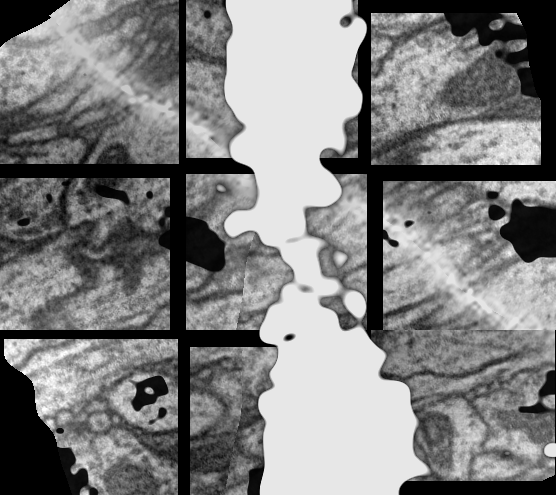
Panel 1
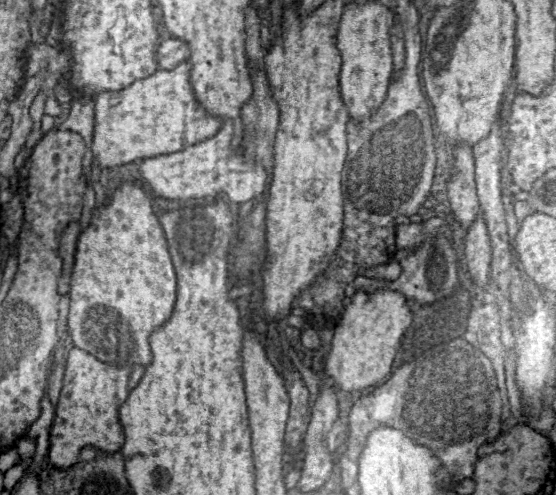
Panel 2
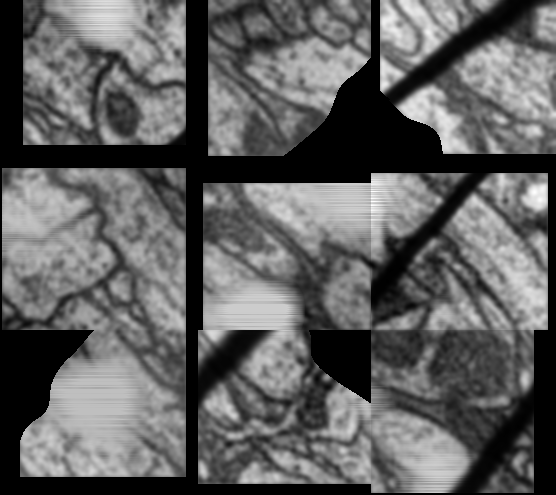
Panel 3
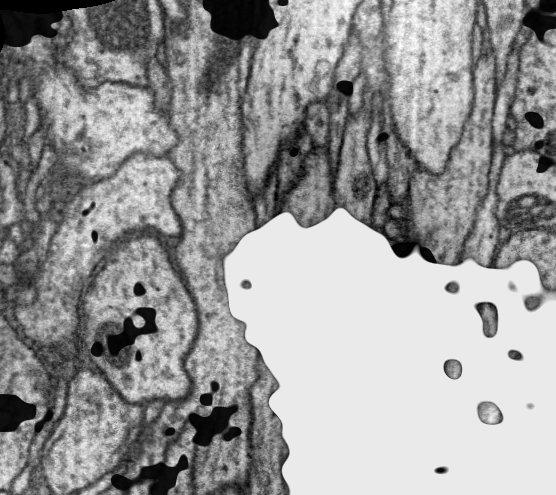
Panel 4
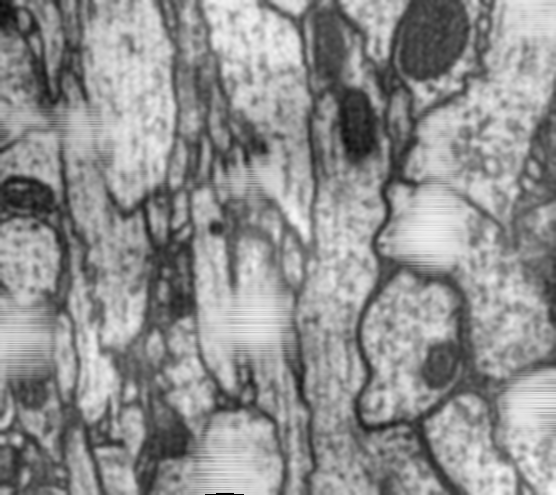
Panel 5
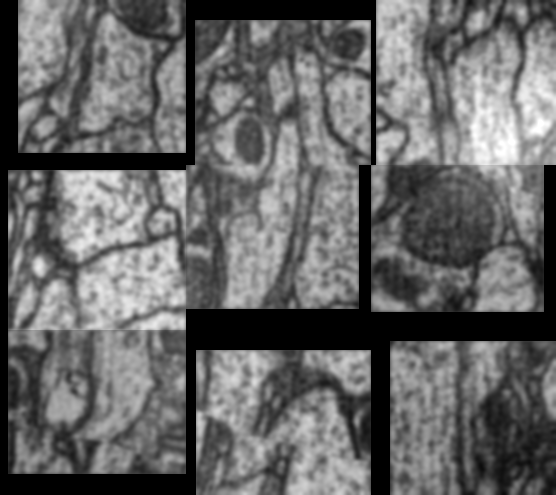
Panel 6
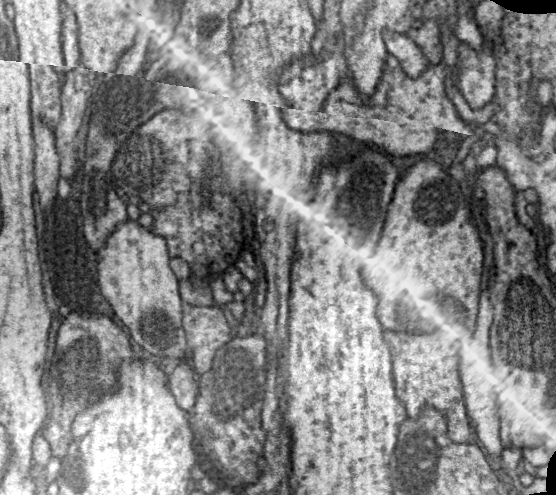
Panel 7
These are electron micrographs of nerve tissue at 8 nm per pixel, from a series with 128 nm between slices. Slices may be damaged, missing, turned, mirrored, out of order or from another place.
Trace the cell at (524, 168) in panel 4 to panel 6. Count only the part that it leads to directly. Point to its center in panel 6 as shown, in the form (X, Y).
(366, 42)

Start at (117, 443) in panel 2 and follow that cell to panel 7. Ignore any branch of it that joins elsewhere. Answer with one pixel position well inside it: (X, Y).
(424, 373)

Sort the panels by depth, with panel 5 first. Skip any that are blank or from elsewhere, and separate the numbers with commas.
5, 4, 1, 3, 6, 2, 7

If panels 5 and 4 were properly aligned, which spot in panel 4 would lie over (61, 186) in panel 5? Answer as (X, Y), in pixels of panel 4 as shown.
(491, 203)

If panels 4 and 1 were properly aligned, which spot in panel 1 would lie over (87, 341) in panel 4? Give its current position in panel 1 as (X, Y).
(106, 138)

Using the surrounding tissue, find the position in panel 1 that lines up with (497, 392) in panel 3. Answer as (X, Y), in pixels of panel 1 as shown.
(254, 451)

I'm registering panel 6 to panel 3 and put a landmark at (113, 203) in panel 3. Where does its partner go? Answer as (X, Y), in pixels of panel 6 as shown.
(392, 125)

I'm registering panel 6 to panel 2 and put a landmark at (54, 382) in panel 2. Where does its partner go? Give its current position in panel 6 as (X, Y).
(85, 44)

